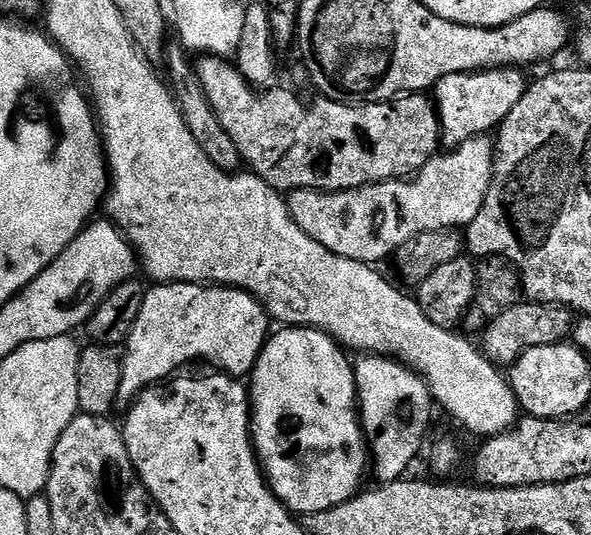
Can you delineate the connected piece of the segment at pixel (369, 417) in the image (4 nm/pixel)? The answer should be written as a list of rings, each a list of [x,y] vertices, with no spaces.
[[[363,356],[360,362],[354,363],[357,402],[361,407],[361,425],[373,459],[373,474],[379,477],[380,483],[398,482],[408,473],[407,469],[415,462],[423,441],[427,438],[427,429],[431,426],[431,406],[433,399],[427,379],[416,374],[410,366],[386,356]]]

